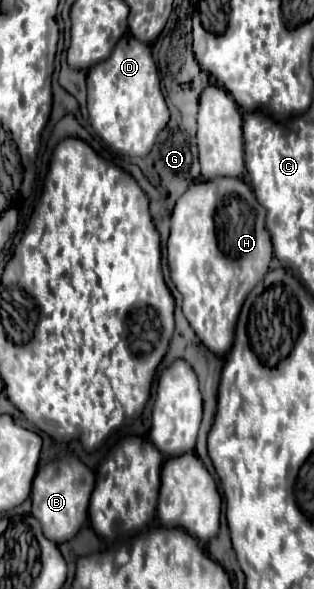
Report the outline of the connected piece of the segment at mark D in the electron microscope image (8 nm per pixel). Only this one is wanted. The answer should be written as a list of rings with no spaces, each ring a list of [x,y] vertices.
[[[126,35],[106,61],[88,71],[88,111],[94,131],[112,149],[130,157],[146,157],[152,151],[170,115],[148,45]]]

